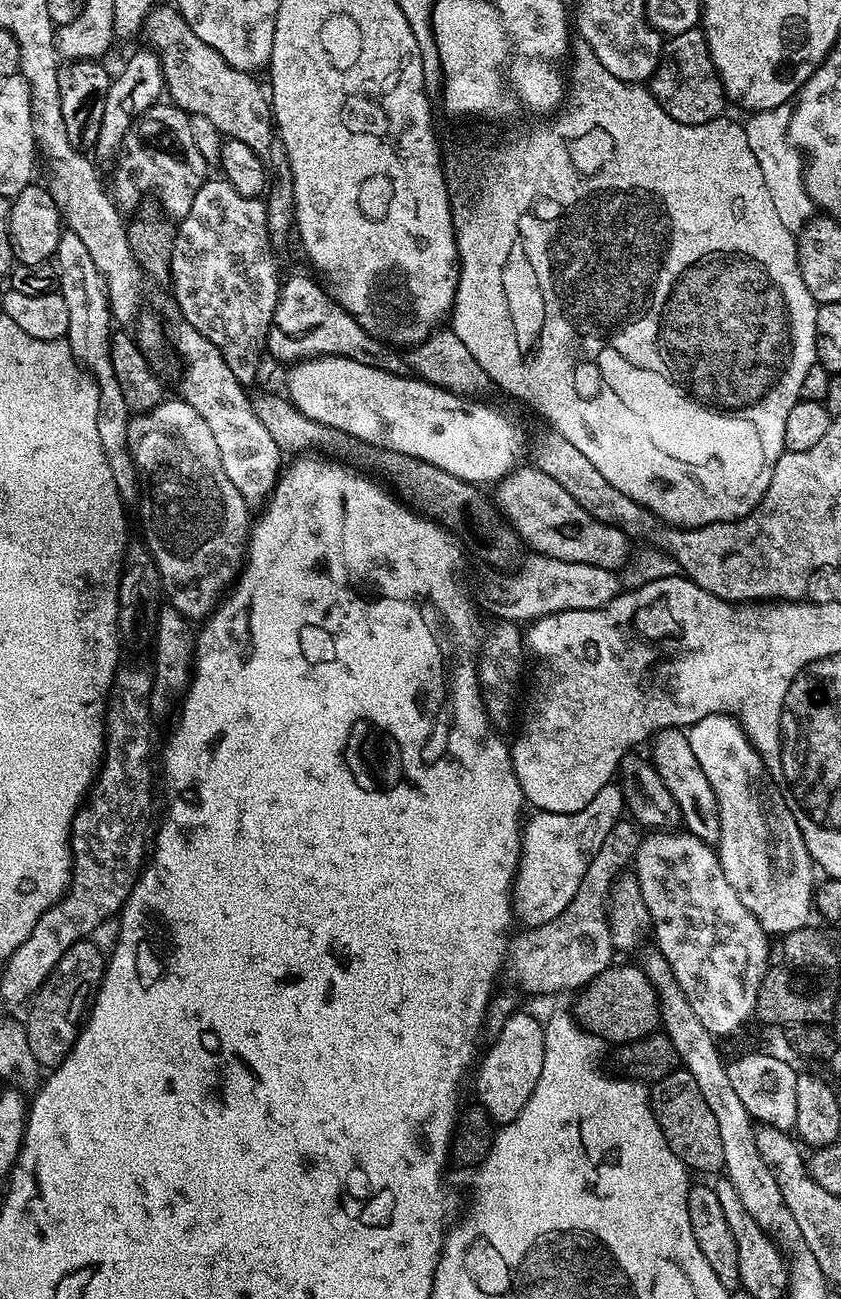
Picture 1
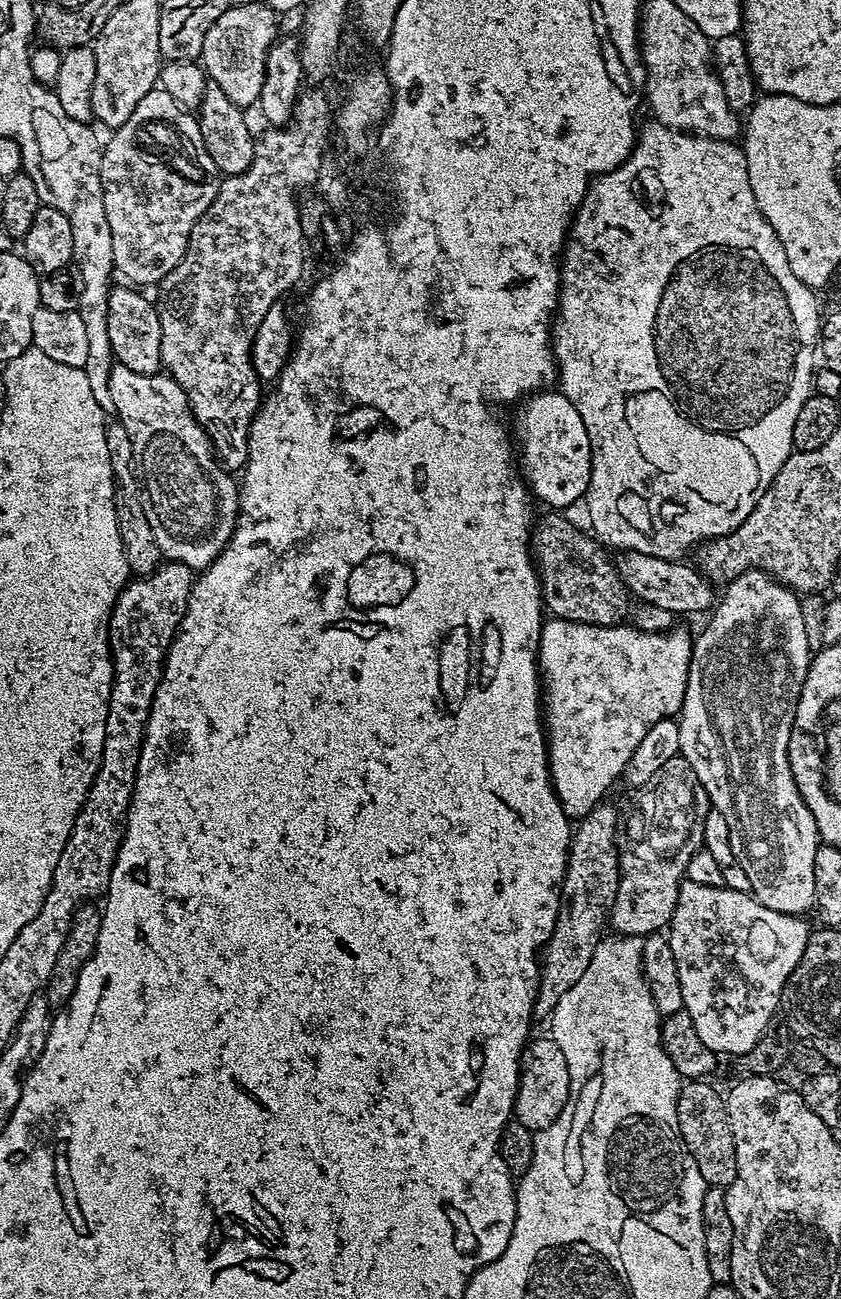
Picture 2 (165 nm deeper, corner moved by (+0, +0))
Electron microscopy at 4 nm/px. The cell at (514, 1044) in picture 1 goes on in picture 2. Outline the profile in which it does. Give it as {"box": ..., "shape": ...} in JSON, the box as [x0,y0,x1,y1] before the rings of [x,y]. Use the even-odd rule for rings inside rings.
{"box":[514,1035,572,1130],"shape":[[[547,1035],[529,1039],[520,1056],[520,1085],[516,1090],[514,1119],[522,1126],[539,1130],[550,1126],[562,1114],[572,1092],[570,1070],[566,1066],[566,1054]]]}

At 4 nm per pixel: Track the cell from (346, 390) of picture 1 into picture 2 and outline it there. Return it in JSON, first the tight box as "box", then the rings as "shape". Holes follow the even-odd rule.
{"box":[514,390,592,510],"shape":[[[541,390],[529,395],[520,406],[516,412],[514,444],[518,449],[518,468],[522,473],[523,483],[535,499],[537,496],[538,499],[545,500],[549,504],[547,506],[549,509],[568,510],[564,508],[570,507],[576,499],[577,503],[587,493],[590,482],[592,447],[590,434],[586,434],[586,425],[578,415],[578,410],[574,410],[570,398],[566,398],[559,390]]]}

